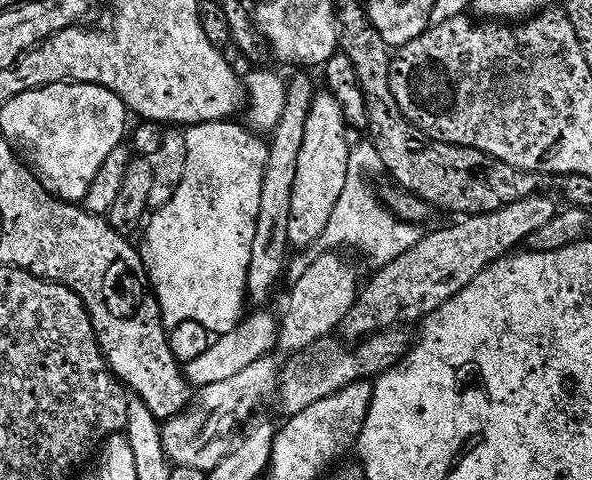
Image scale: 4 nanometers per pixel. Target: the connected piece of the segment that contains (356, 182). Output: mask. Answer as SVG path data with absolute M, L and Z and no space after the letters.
M362 139L362 141L351 143L351 149L349 153L349 166L347 167L347 180L342 190L342 194L331 214L331 218L327 222L327 227L321 234L321 237L311 243L307 248L304 248L301 252L294 252L286 262L286 268L283 275L283 281L286 281L288 288L293 288L295 284L302 280L304 274L308 272L310 267L313 266L318 259L329 254L331 252L342 252L343 249L355 249L363 253L368 261L373 265L372 268L378 269L385 267L398 259L407 251L416 247L421 243L425 231L421 229L415 223L409 223L407 221L401 221L391 210L387 209L378 199L374 189L375 180L377 177L384 178L386 176L385 167L382 163L382 158L378 154L377 149L373 143L368 139Z

